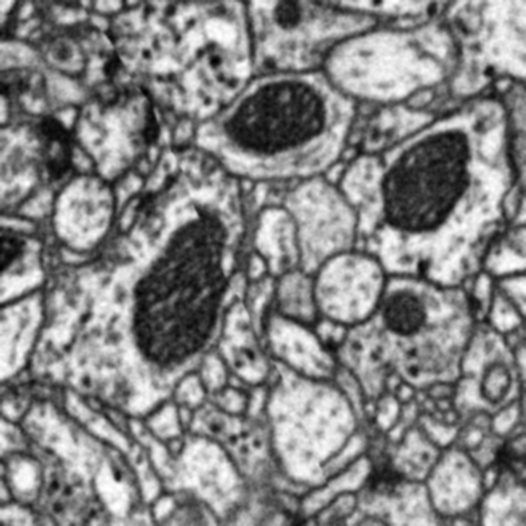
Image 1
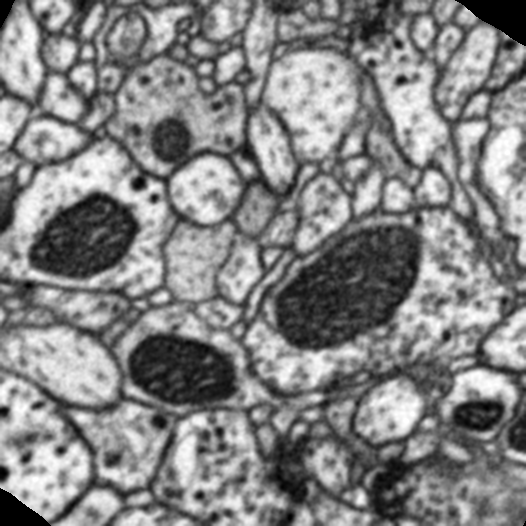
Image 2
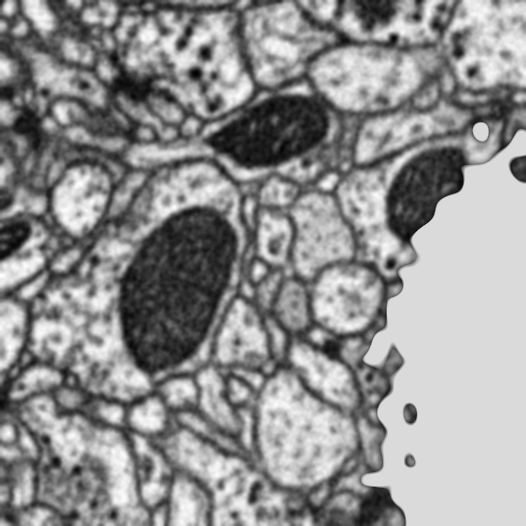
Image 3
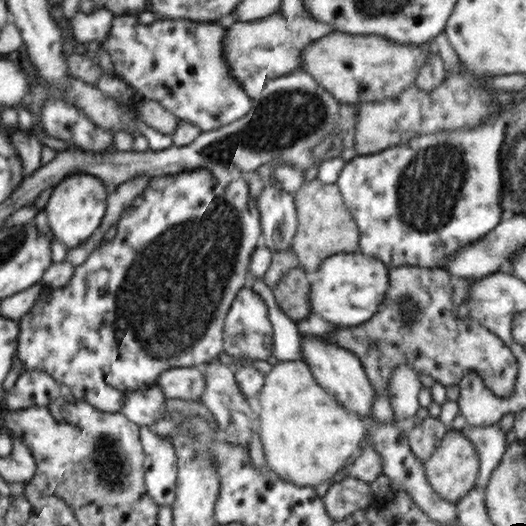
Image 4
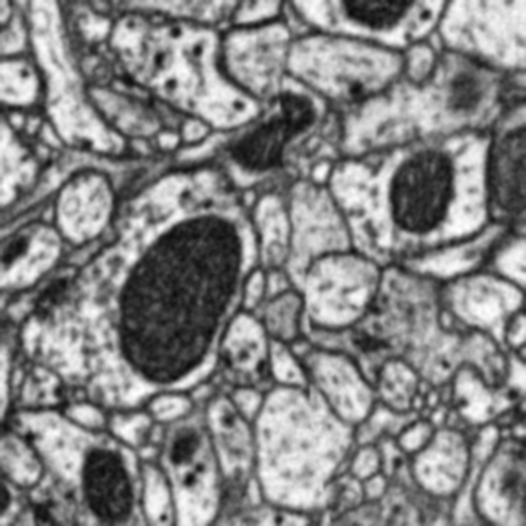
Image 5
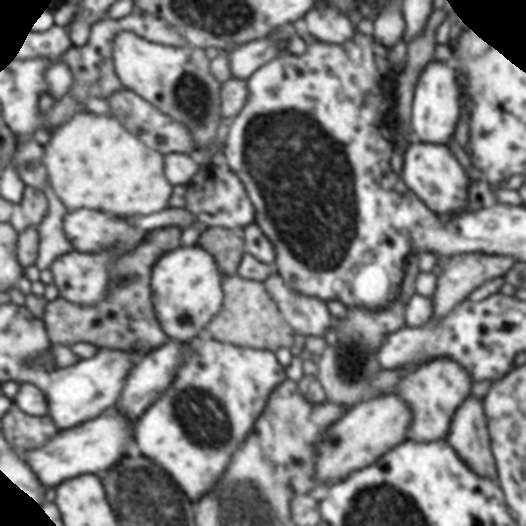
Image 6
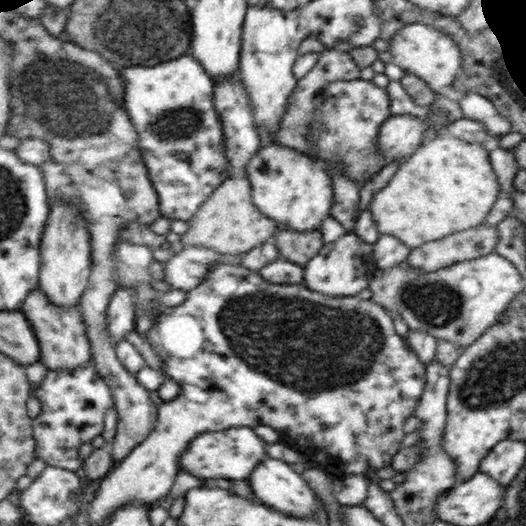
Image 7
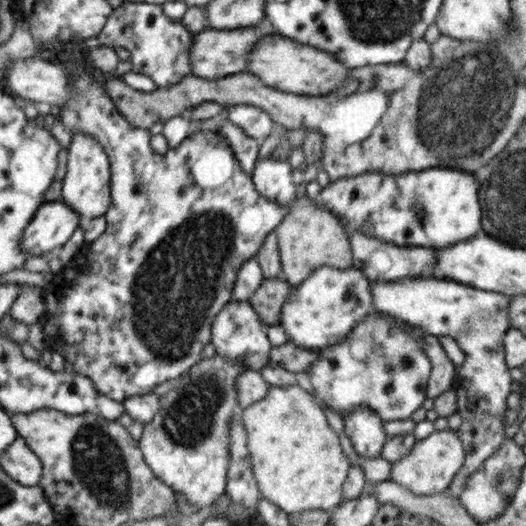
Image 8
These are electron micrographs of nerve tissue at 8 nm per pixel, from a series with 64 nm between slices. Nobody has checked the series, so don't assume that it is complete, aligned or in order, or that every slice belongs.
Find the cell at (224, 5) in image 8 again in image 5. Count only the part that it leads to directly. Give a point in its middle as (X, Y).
(265, 2)

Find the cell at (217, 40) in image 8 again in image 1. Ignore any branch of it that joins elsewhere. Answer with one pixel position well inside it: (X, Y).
(292, 32)

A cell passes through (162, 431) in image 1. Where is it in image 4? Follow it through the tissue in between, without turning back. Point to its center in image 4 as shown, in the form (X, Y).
(143, 408)

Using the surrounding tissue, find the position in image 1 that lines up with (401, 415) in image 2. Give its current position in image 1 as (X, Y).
(71, 212)

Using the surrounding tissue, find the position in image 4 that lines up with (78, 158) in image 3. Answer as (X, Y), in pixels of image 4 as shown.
(72, 169)

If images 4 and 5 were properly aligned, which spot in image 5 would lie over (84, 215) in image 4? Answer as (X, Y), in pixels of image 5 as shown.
(91, 216)

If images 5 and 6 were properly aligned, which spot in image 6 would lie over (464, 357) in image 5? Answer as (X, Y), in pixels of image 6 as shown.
(50, 343)

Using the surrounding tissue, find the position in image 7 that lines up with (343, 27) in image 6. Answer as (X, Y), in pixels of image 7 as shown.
(405, 467)

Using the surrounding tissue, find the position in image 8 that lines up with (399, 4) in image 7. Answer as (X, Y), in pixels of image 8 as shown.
(488, 450)

